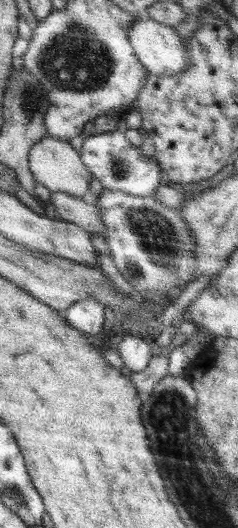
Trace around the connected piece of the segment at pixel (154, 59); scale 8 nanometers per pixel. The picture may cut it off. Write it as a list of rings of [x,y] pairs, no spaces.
[[[139,16],[131,22],[127,37],[139,63],[155,75],[169,76],[183,72],[189,64],[189,55],[183,39],[174,27],[154,19]]]

